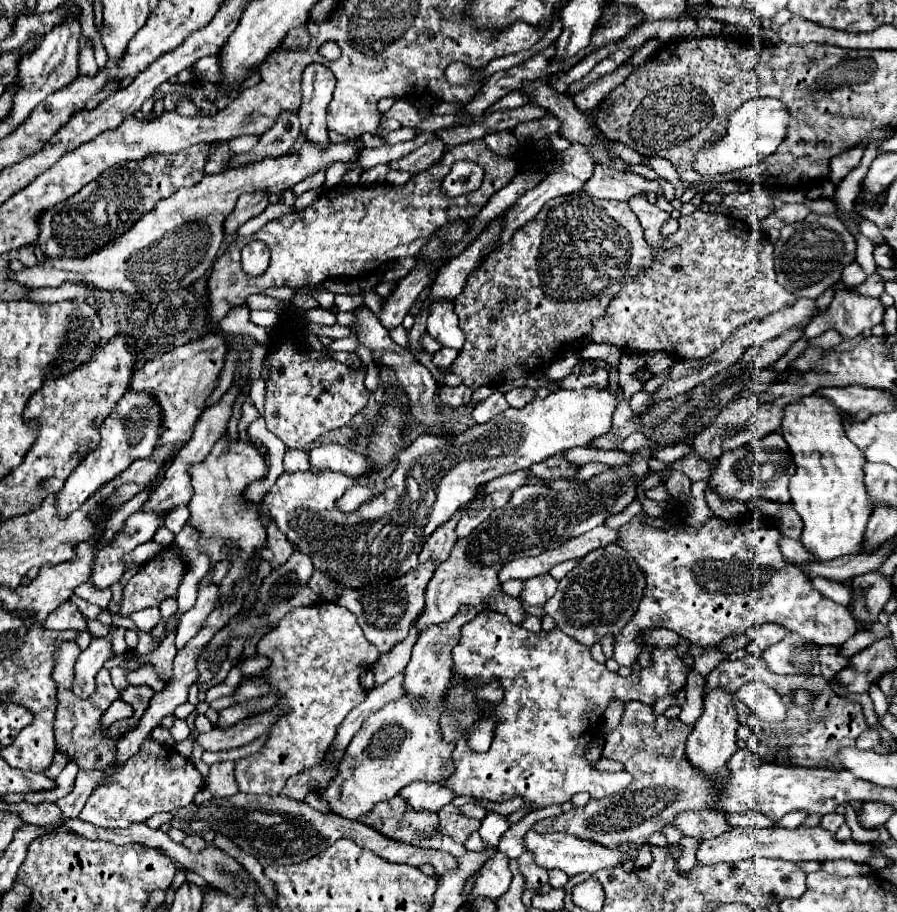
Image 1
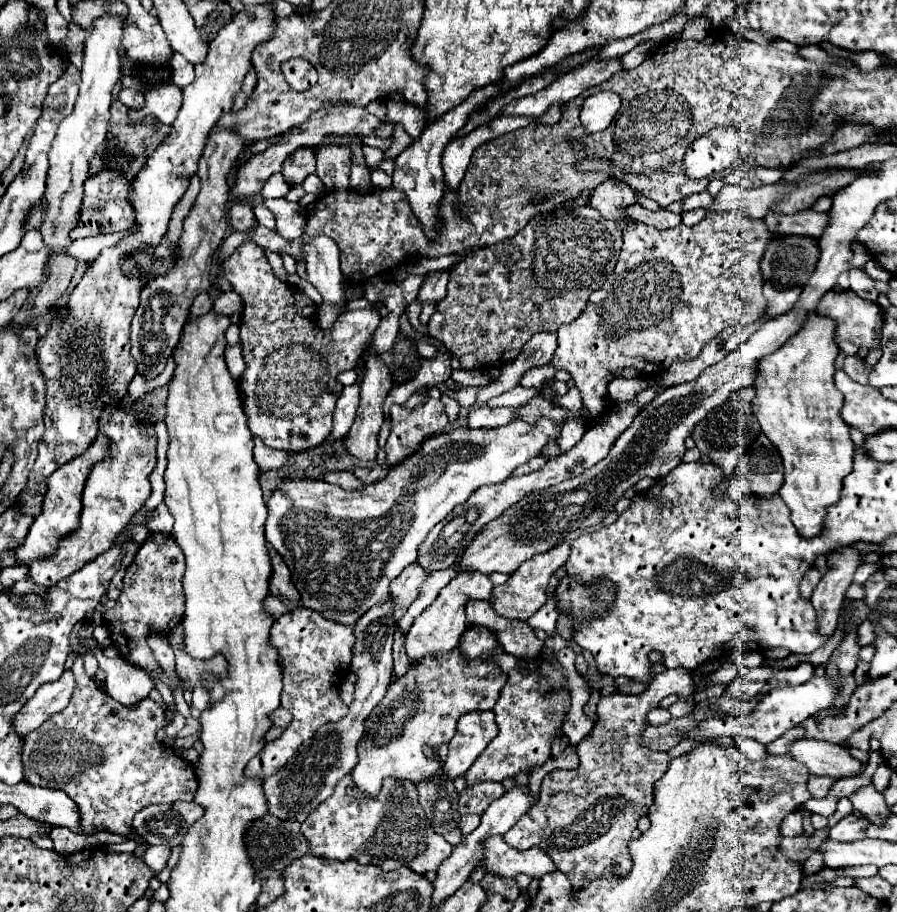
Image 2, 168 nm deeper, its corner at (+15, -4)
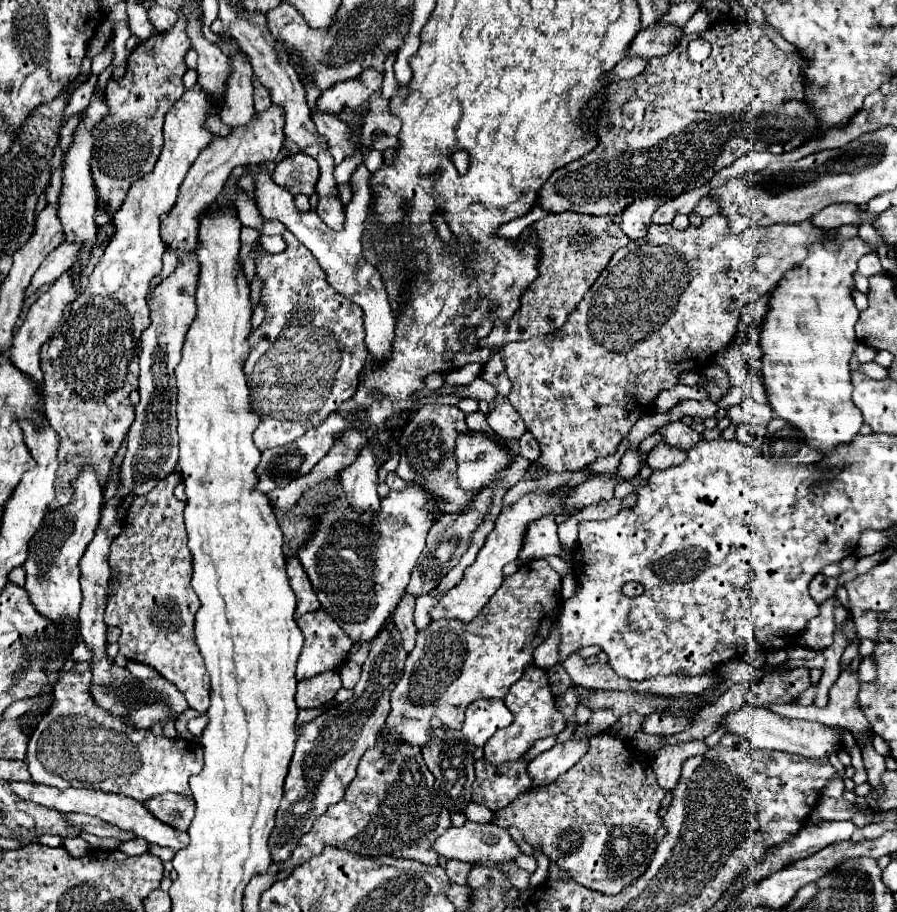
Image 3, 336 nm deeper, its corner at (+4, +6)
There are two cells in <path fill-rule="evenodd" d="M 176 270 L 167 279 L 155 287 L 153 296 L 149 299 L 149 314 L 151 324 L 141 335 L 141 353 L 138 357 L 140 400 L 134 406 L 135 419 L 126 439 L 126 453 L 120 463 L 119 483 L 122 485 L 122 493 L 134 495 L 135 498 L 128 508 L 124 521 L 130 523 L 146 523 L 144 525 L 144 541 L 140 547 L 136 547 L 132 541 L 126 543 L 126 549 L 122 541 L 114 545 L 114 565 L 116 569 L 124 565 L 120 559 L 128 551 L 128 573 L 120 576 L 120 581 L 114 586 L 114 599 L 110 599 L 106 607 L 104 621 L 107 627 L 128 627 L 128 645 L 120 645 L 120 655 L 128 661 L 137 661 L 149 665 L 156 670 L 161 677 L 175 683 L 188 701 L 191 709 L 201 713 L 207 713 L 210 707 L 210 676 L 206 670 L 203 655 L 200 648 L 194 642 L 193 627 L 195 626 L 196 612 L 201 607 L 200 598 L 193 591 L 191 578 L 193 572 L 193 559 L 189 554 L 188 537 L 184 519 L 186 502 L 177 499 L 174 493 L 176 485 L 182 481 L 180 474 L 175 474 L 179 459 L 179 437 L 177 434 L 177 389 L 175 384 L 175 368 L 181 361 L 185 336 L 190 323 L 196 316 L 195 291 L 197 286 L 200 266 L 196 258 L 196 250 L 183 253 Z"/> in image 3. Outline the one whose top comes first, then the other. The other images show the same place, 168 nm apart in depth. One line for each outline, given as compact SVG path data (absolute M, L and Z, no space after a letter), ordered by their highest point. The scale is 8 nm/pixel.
M196 250L183 253L176 270L155 287L149 299L151 324L141 335L141 353L138 357L140 400L134 406L135 419L126 439L126 453L120 463L119 483L122 493L141 496L150 492L159 480L175 472L179 459L177 434L177 389L175 368L181 361L185 336L196 316L195 291L200 266Z
M170 473L166 479L159 480L153 489L141 496L135 496L128 508L124 521L130 523L146 523L144 525L144 541L140 547L136 547L132 541L126 543L126 549L122 541L114 545L114 565L116 569L124 565L120 559L128 551L128 573L120 576L120 581L114 586L114 599L110 599L106 607L104 621L107 627L128 627L128 645L120 645L120 655L128 661L137 661L149 665L156 670L161 677L169 682L175 683L188 701L191 709L201 713L207 713L210 707L210 676L206 670L203 655L200 648L194 642L193 627L195 626L196 612L201 607L200 598L193 591L191 578L193 572L193 559L189 554L188 537L184 519L184 508L186 502L177 499L174 493L176 485L182 481L180 474Z

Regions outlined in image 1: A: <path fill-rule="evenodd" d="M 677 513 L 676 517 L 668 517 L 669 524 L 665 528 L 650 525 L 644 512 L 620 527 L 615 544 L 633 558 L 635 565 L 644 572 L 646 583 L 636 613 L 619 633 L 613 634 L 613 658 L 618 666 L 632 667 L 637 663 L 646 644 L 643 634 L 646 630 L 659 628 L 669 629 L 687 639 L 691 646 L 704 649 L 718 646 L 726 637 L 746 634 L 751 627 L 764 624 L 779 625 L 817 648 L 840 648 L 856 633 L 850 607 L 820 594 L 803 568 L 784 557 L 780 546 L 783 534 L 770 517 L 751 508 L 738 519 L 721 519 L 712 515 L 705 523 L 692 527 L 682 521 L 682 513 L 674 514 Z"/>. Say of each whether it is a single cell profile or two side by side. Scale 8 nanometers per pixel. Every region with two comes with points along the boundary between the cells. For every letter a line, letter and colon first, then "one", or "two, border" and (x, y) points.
A: one

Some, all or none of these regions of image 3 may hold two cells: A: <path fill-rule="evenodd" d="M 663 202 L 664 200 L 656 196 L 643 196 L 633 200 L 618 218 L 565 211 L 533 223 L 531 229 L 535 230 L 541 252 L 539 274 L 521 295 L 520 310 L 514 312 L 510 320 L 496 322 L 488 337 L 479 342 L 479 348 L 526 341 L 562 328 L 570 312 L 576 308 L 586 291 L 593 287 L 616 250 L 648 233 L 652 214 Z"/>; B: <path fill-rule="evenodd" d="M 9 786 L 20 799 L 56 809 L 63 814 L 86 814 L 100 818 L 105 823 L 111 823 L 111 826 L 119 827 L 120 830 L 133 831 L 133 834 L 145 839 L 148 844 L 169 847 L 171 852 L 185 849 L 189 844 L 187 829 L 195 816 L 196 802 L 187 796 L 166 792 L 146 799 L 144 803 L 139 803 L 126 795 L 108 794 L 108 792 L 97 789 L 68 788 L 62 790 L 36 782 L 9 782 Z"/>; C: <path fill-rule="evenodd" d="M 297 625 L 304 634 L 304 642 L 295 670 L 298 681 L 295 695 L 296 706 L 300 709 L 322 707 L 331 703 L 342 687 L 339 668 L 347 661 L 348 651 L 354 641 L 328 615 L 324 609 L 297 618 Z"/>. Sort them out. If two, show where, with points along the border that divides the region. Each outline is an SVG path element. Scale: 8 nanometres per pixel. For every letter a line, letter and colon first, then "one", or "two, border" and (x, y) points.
A: two, border (617, 218), (619, 228), (631, 240)
B: two, border (143, 803), (159, 820), (166, 822), (176, 829), (186, 831)
C: two, border (338, 670), (323, 670), (298, 682)

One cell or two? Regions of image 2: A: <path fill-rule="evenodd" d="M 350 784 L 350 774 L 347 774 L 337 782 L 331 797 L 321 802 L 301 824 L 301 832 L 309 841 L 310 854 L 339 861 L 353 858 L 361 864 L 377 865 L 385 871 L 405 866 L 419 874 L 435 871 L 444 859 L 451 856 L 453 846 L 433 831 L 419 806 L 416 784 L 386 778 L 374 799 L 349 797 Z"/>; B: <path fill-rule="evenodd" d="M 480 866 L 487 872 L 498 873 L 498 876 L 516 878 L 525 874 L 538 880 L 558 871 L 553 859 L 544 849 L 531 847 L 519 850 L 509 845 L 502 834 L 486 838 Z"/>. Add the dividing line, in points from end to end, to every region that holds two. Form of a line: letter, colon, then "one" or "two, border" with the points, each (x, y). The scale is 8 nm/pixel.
A: one
B: one

